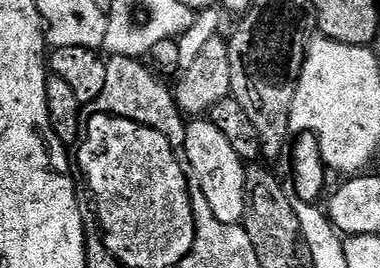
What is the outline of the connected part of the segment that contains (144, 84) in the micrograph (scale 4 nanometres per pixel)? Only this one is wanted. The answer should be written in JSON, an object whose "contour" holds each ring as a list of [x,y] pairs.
{"contour":[[[112,57],[107,62],[107,82],[103,85],[103,93],[99,93],[99,97],[95,97],[95,101],[88,104],[87,111],[89,115],[114,115],[115,117],[123,117],[135,121],[139,125],[147,125],[151,129],[155,129],[159,133],[163,133],[163,137],[167,137],[167,141],[171,141],[174,149],[184,148],[185,145],[185,129],[187,126],[186,116],[182,115],[181,110],[177,108],[177,96],[171,90],[164,78],[156,79],[154,72],[140,59],[128,59],[127,57]]]}

